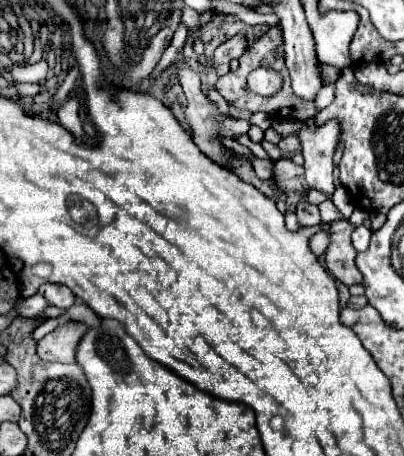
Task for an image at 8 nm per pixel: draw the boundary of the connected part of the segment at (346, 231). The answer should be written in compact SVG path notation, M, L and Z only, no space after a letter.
M348 220L344 222L332 222L330 224L330 234L332 242L326 250L326 268L328 272L344 282L346 286L352 284L362 284L362 276L356 268L356 250L350 244L350 234L354 232L354 224Z

